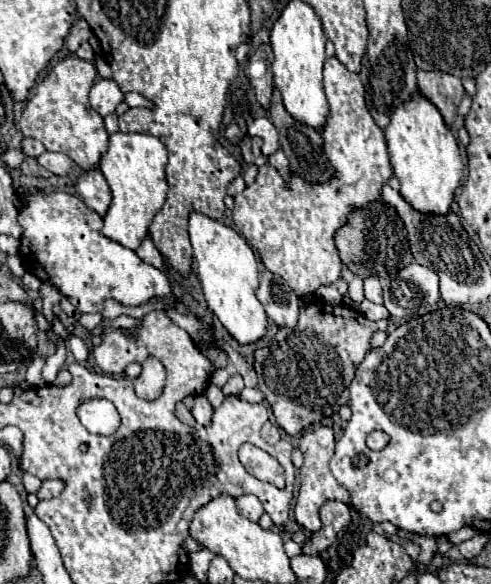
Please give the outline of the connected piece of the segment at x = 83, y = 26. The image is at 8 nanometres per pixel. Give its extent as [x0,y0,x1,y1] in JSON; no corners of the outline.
[67,20,93,52]

